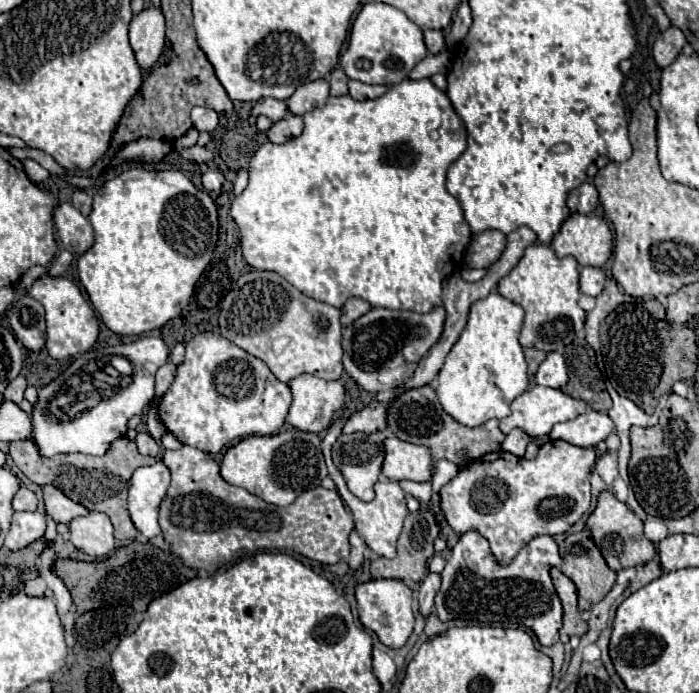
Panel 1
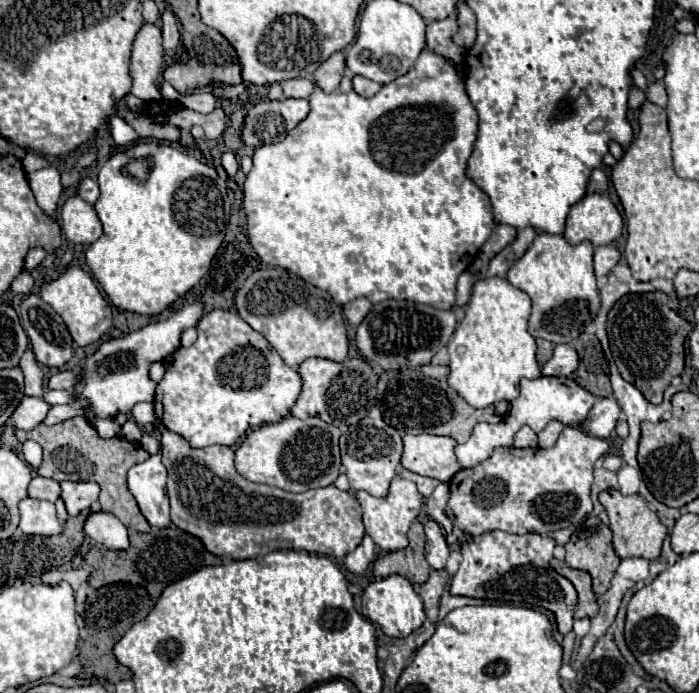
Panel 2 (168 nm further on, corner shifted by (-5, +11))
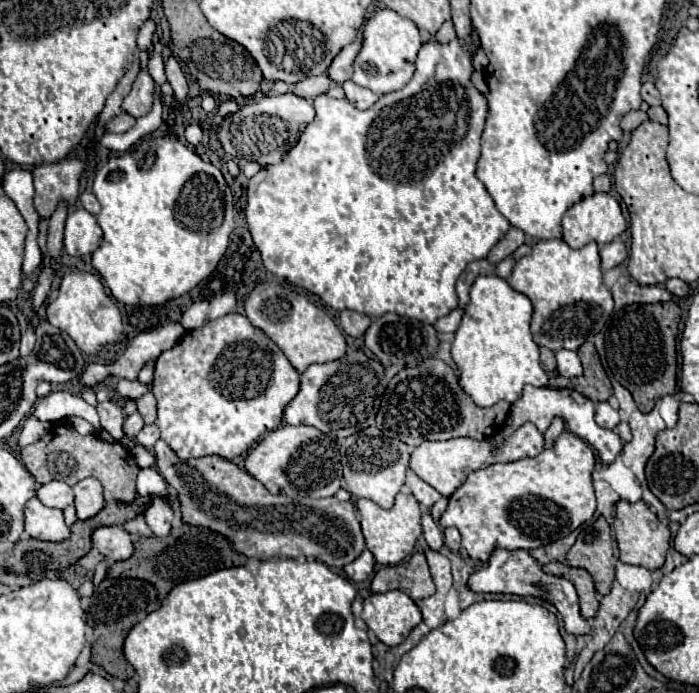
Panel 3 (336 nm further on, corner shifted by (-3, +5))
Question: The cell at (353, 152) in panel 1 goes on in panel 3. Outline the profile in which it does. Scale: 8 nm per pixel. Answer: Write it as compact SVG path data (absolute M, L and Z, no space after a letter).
M472 32L468 40L456 38L450 44L424 42L416 58L416 72L412 80L404 88L380 96L378 102L368 110L358 110L348 100L334 100L328 94L320 94L318 98L314 98L316 118L300 134L296 146L290 148L290 152L282 158L282 162L274 166L262 166L262 170L256 176L252 176L248 182L246 222L268 272L272 272L274 276L286 278L290 284L306 288L308 292L320 296L324 304L332 306L338 312L350 308L356 312L364 312L372 318L380 318L386 312L396 312L400 316L408 316L426 324L434 324L438 318L446 316L450 310L458 306L458 296L456 296L458 276L462 274L466 264L486 258L490 248L510 228L510 222L496 210L484 184L474 174L476 162L480 158L480 134L484 130L488 104L486 104L486 98L470 82L470 74L474 68L472 68L468 52L464 50L464 46L470 40L476 42L476 46L480 46L476 32Z

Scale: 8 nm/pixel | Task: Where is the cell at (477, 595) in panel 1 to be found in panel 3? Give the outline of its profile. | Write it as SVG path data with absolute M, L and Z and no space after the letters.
M502 548L492 550L488 562L480 570L474 570L470 574L468 588L472 592L484 592L484 594L516 594L516 596L542 598L554 604L556 610L562 614L566 632L576 634L576 636L588 632L588 624L580 616L580 610L578 610L578 594L576 594L574 584L570 584L566 578L556 578L556 576L546 574L540 568L538 560L528 550L502 550Z

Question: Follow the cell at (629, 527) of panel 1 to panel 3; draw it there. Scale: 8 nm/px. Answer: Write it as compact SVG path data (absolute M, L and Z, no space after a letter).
M618 500L616 502L616 510L614 510L612 530L614 530L616 542L618 542L620 562L634 564L634 566L644 566L648 570L662 568L666 550L670 546L670 530L668 530L668 526L664 526L656 518L656 514L650 512L650 508L642 500L640 502L634 502L634 504L624 502L624 500Z

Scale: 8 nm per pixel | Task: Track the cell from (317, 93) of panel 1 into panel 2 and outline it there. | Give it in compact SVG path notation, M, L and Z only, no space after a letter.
M334 52L326 62L320 64L320 68L314 72L316 86L320 86L324 92L334 92L346 74L344 64L344 52Z

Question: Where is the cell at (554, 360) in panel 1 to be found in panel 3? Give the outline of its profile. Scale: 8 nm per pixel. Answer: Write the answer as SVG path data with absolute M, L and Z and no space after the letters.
M558 350L556 352L556 360L558 360L558 374L564 378L574 378L582 374L582 364L576 352L572 350Z

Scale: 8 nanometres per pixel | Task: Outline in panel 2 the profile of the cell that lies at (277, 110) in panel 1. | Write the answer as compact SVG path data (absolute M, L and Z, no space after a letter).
M292 78L292 80L286 80L282 86L284 86L286 98L308 98L316 88L312 78Z

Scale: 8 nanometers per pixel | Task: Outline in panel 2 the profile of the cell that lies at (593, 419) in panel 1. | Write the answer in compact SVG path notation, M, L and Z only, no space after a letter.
M598 398L596 404L592 406L592 412L588 414L588 420L580 428L592 436L608 438L616 426L618 418L620 418L620 406L616 404L616 400L614 398Z

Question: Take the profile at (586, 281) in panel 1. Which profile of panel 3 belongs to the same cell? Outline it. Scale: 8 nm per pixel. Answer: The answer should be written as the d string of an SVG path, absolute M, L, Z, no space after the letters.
M614 240L610 244L604 244L600 248L600 260L602 260L602 272L608 272L610 268L622 264L626 260L628 252L626 252L626 246L620 242L620 240Z

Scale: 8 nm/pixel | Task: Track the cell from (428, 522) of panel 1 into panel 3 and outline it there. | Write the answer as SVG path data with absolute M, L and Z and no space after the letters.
M414 552L406 562L382 566L372 578L372 592L402 590L412 600L428 598L434 594L434 582L428 570L424 552Z

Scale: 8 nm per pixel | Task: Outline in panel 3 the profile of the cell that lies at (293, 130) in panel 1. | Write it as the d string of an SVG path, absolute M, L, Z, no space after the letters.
M286 92L282 96L266 96L260 102L250 102L230 114L218 128L218 140L224 150L236 160L252 160L258 164L278 164L282 156L296 144L302 130L314 120L314 108L308 100Z

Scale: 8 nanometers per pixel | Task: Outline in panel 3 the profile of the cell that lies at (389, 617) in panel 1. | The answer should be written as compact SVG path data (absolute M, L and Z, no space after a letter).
M402 590L372 594L364 600L360 618L386 646L398 646L422 622L422 612Z

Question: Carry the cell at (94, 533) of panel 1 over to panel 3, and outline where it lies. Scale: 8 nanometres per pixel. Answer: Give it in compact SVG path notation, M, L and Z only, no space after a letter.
M102 526L92 534L92 546L110 562L126 560L132 556L132 536L122 526Z

